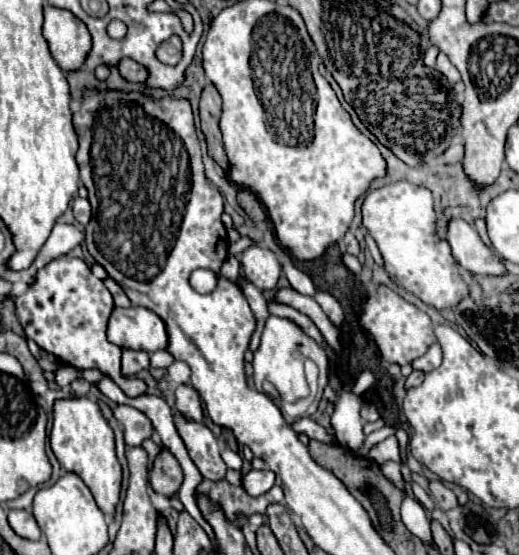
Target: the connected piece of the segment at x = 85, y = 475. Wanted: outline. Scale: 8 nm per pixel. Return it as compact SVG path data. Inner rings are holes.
M79 396L73 400L59 400L55 402L55 416L53 428L49 434L51 450L59 464L67 470L77 474L85 486L91 490L97 506L107 518L115 516L115 508L121 496L121 466L115 456L115 438L111 426L105 422L97 402L87 396Z

